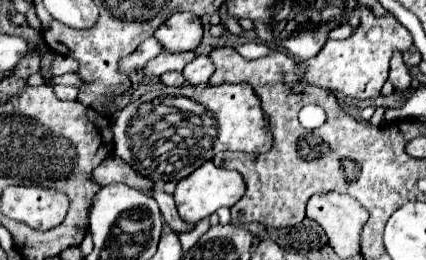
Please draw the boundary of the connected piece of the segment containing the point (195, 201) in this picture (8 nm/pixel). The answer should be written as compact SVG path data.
M206 162L206 164L202 164L202 168L194 170L190 178L184 178L176 184L174 198L176 198L176 208L180 212L180 218L186 220L188 224L196 224L200 220L208 218L210 214L214 214L222 206L232 208L244 192L246 192L246 184L244 184L244 178L240 172L224 170L224 168L214 166L212 162Z

